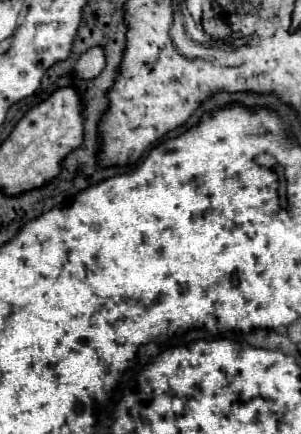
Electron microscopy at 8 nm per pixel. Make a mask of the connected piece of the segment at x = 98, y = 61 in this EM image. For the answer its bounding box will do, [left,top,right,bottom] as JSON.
[74,47,106,79]

